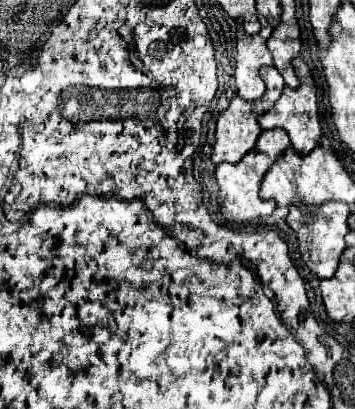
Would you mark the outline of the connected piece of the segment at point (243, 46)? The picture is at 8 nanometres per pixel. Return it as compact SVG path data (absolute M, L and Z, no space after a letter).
M265 17L259 19L261 31L257 35L247 35L243 25L239 23L237 31L237 67L235 67L235 83L239 89L239 97L245 101L257 101L265 93L265 83L259 77L259 69L263 65L273 65L271 53L267 49L267 39L273 31Z

